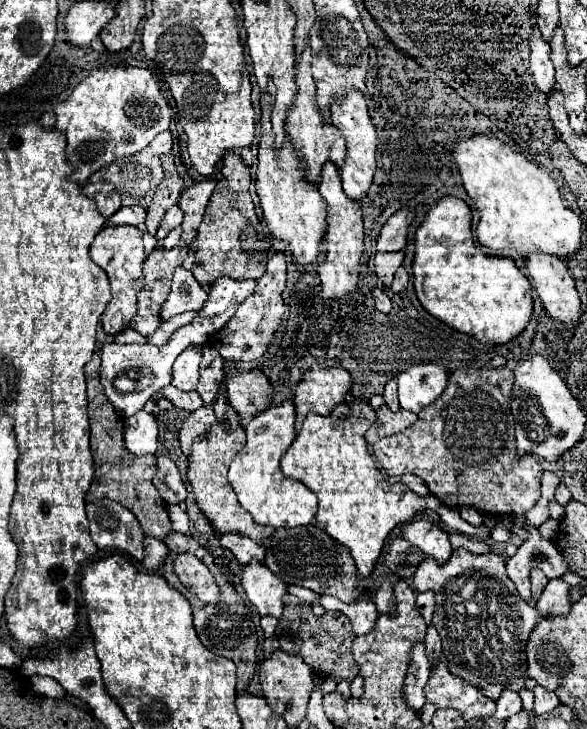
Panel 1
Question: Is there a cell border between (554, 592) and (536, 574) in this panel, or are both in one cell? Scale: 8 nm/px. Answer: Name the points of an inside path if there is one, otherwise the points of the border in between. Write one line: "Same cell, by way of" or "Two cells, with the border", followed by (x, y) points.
Two cells, with the border (536, 606), (538, 600), (540, 599), (540, 596), (542, 595), (543, 589), (545, 588), (545, 585), (547, 585), (547, 583), (550, 581)

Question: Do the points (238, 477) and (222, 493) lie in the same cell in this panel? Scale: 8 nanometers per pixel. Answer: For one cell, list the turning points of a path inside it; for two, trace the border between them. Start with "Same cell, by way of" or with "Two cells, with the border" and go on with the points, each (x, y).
Two cells, with the border (243, 447), (229, 465), (229, 483), (233, 491), (235, 491), (241, 507), (253, 516), (255, 523), (266, 526), (270, 525), (272, 528), (275, 528)

